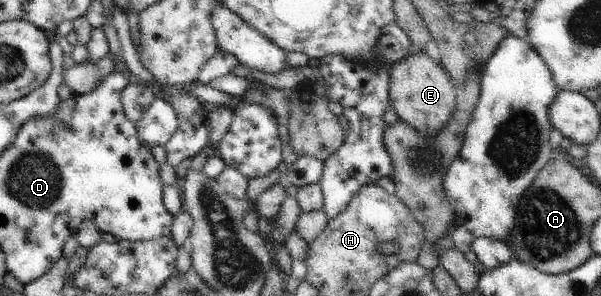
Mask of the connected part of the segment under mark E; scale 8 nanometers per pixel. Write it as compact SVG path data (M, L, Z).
M427 52L408 54L390 70L389 100L392 108L399 120L418 130L422 136L432 138L446 126L456 107L457 92L444 66L434 62Z

